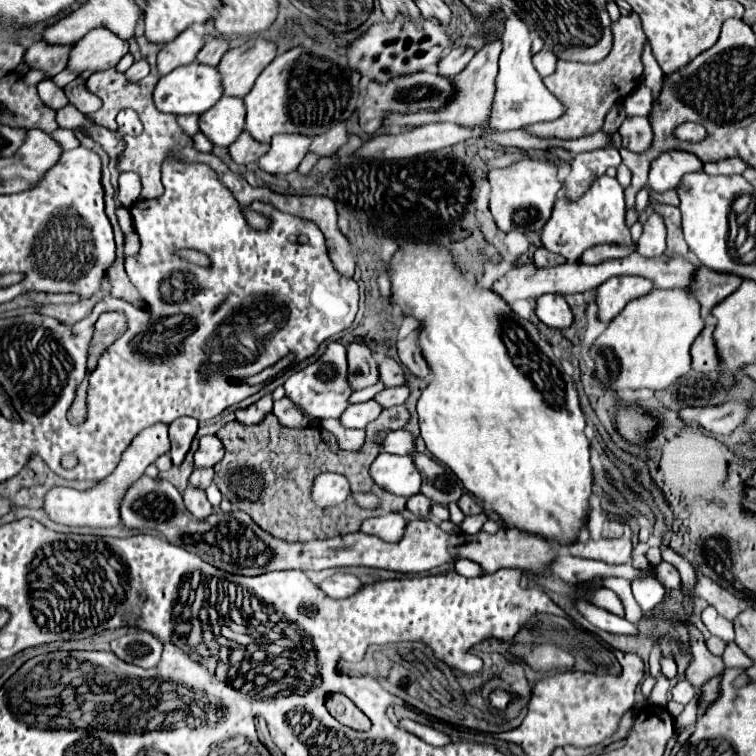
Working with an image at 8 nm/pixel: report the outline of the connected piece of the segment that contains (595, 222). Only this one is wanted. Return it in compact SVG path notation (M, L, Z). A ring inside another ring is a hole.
M599 176L577 200L567 200L565 188L561 188L559 198L553 206L553 214L543 226L541 242L547 250L557 252L567 260L579 260L587 248L593 248L597 244L633 246L629 228L625 224L625 200L619 182L609 176Z

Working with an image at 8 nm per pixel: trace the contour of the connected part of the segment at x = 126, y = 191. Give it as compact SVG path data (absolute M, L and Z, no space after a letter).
M124 172L119 176L117 198L121 200L123 206L129 208L139 198L139 190L141 190L139 174Z

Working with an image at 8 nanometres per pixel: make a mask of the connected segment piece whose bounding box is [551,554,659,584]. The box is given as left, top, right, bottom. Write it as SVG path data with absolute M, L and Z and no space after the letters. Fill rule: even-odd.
M559 554L555 558L555 562L551 564L551 572L555 576L559 576L561 580L565 580L567 584L577 584L583 580L589 580L593 576L621 576L627 580L637 580L637 578L647 578L653 576L657 578L655 572L655 564L649 564L647 570L639 570L631 564L623 564L623 566L609 566L597 560L587 560L587 558L579 558L579 556L571 556L571 554Z

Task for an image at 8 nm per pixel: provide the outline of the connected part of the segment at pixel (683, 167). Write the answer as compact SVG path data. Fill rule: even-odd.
M665 152L651 164L651 180L649 186L653 192L667 192L677 188L681 178L691 172L699 172L703 168L701 160L687 152Z

